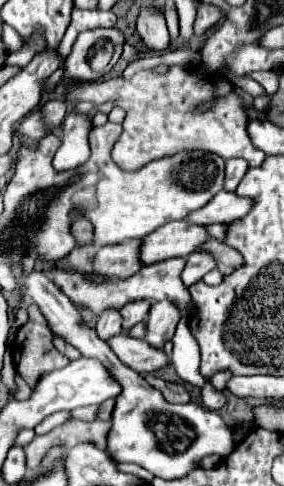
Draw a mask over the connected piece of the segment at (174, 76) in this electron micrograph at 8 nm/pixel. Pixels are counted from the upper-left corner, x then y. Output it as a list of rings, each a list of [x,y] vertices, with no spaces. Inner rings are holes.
[[[171,67],[165,75],[141,71],[129,81],[117,77],[103,83],[83,85],[71,91],[67,95],[67,101],[93,101],[95,105],[113,101],[117,107],[123,107],[127,111],[127,117],[123,121],[123,133],[113,147],[113,161],[123,169],[139,169],[153,159],[173,155],[183,149],[211,149],[223,159],[241,157],[249,163],[249,167],[259,167],[265,159],[265,153],[255,149],[247,137],[247,113],[239,95],[231,91],[227,97],[219,99],[213,109],[199,113],[197,105],[207,101],[211,93],[211,83],[197,77],[193,69]]]

